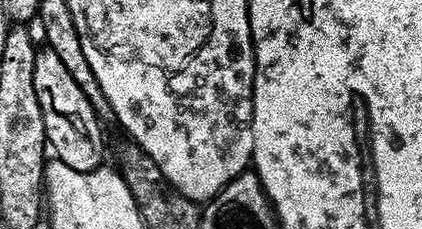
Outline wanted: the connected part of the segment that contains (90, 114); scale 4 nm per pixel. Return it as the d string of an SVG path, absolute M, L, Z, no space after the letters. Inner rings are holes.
M41 48L34 59L34 95L38 95L38 107L42 107L42 119L44 120L44 140L54 152L55 160L66 163L68 167L74 167L76 171L86 171L101 168L104 157L104 133L100 130L102 124L98 116L97 106L86 99L82 87L74 83L74 75L66 71L66 63L58 57L53 49Z

